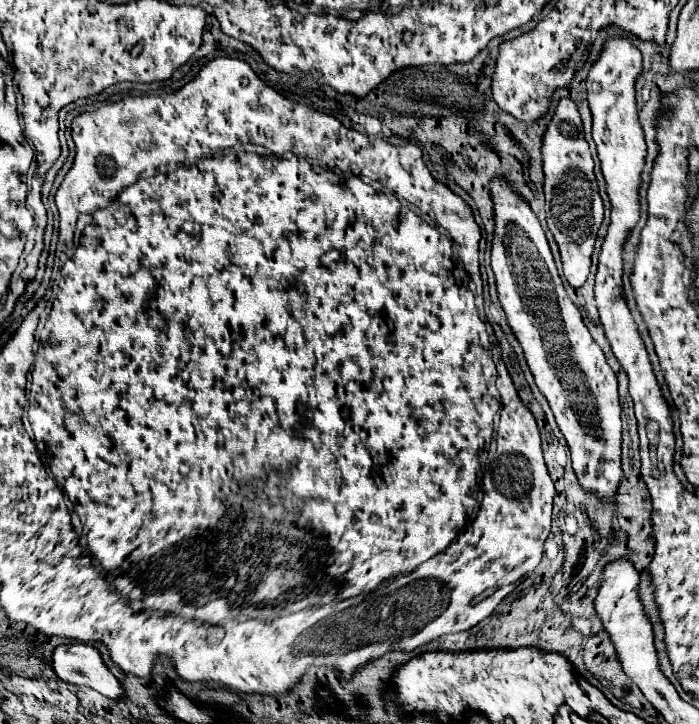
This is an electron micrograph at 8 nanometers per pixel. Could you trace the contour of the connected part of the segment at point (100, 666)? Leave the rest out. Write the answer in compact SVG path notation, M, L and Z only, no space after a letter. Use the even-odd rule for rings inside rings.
M60 644L54 650L52 666L58 678L70 684L82 684L98 690L106 698L120 700L122 684L108 670L102 654L92 644Z

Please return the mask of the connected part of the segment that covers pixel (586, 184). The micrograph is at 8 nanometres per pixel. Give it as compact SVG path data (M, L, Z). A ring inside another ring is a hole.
M560 98L554 118L550 120L542 138L542 162L544 162L544 194L546 194L546 218L548 228L560 248L564 276L578 288L586 282L590 272L590 256L594 250L596 234L604 218L602 198L598 194L594 178L594 160L584 140L582 120L572 98Z

